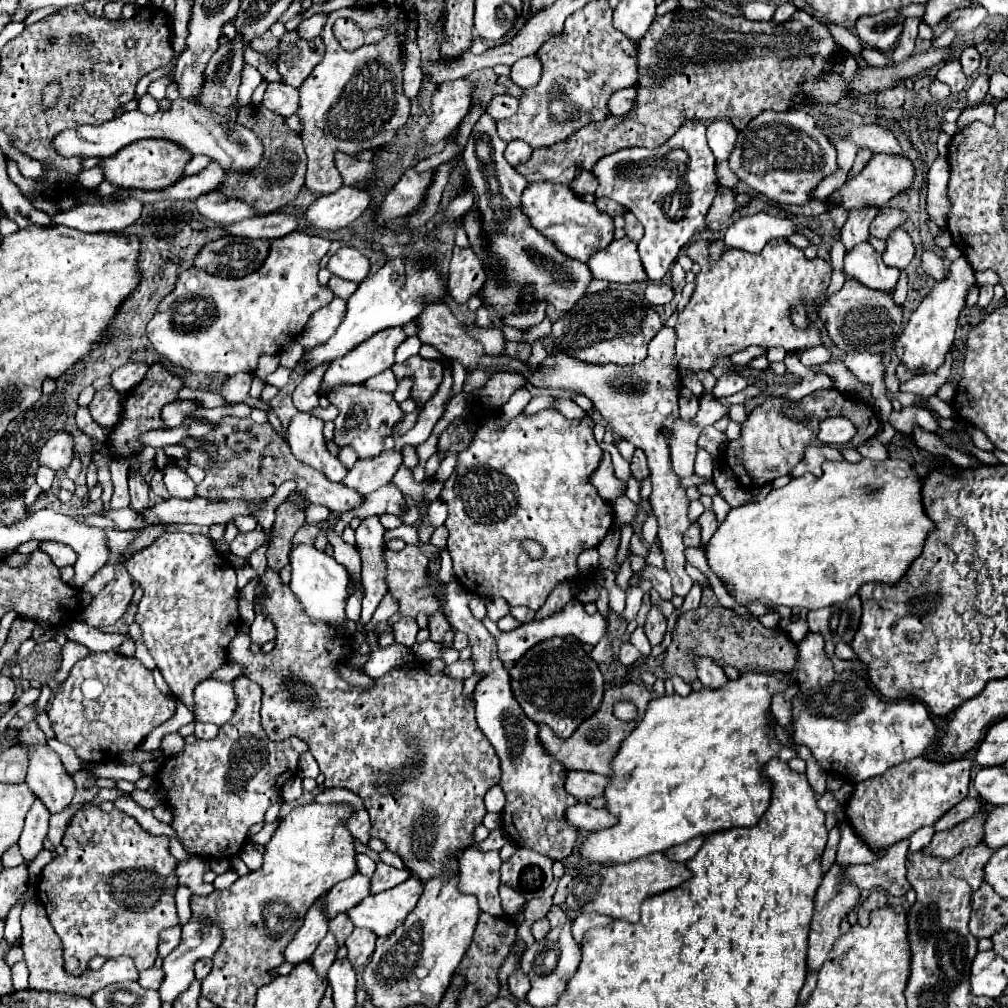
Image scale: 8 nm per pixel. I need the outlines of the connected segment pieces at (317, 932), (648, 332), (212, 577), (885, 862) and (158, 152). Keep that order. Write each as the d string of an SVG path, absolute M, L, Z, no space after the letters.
M322 896L318 898L318 902L312 904L312 908L306 914L304 926L298 930L298 934L294 936L294 940L284 950L286 962L300 964L300 962L310 960L310 956L316 950L318 942L326 936L328 918L324 918L324 910L320 910L320 902L324 902Z
M608 288L584 296L568 314L560 314L552 326L552 336L556 350L572 354L572 358L580 358L580 362L624 366L640 364L646 358L648 344L660 328L662 320L646 300L630 290Z
M180 532L160 536L154 544L128 558L124 566L144 590L136 612L142 640L172 694L192 710L194 686L224 664L228 644L240 628L236 572L216 552L208 536Z
M908 840L896 842L886 850L886 856L874 864L848 866L844 868L844 880L852 882L860 890L864 888L884 888L892 896L904 896L910 888L906 880L906 852Z
M136 140L108 158L100 158L98 166L104 172L104 180L120 188L140 188L140 190L162 190L172 186L184 170L184 164L190 160L190 152L182 150L168 140Z

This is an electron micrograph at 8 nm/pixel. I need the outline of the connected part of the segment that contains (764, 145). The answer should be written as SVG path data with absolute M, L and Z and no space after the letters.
M804 110L760 112L754 122L750 122L750 130L740 132L728 162L742 182L776 204L810 202L814 188L838 170L836 148Z

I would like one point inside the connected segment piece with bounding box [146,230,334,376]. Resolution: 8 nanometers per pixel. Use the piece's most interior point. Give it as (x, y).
(207, 324)

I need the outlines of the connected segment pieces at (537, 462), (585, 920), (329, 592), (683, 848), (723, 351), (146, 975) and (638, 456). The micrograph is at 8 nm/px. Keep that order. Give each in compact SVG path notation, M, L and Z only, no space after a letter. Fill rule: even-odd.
M482 406L480 416L474 414L474 420L476 420L476 434L474 434L474 438L470 440L468 448L464 448L464 450L458 454L456 470L454 470L452 476L444 482L444 488L442 488L442 492L440 492L440 500L446 502L446 506L448 506L448 518L446 518L444 526L448 528L448 534L450 534L446 548L448 548L450 556L452 556L454 576L456 576L456 580L458 580L468 592L472 592L472 594L476 594L476 596L482 596L482 598L486 598L486 596L502 596L510 606L524 604L524 606L528 606L528 608L532 608L532 610L538 610L538 608L544 604L544 600L548 598L548 594L550 594L550 590L554 588L554 584L558 584L558 582L562 582L562 580L570 580L570 582L572 582L572 580L578 580L578 576L576 576L576 574L578 574L578 570L576 570L576 558L578 558L578 554L580 554L582 550L586 550L586 548L596 548L596 546L604 540L608 528L612 526L612 518L614 518L614 516L612 516L612 506L610 506L606 500L600 498L600 494L596 492L594 486L588 484L590 474L598 468L598 462L600 462L600 458L602 458L602 448L596 444L596 440L594 440L594 436L592 436L592 420L590 420L590 418L586 418L586 420L568 420L566 416L562 416L562 414L556 412L556 410L542 410L542 412L536 412L534 416L526 416L526 414L522 412L522 414L518 414L514 420L510 420L506 426L502 426L502 424L500 424L500 416ZM524 538L540 540L540 544L544 546L544 556L542 556L540 560L532 560L532 558L520 548L520 540L524 540Z
M580 914L578 918L574 918L572 922L572 936L576 940L578 946L582 946L582 938L588 930L596 928L596 926L604 926L608 924L612 918L606 918L606 916L600 916L600 914Z
M308 544L296 546L290 552L290 562L292 562L290 590L302 604L304 612L310 618L318 618L330 626L340 628L346 622L346 600L348 600L348 586L350 586L348 570L326 552L316 550L314 546Z
M704 836L692 838L692 840L688 840L688 842L680 844L680 846L672 846L672 850L666 850L664 856L668 860L674 860L674 862L686 862L686 860L690 860L698 852L702 842L704 842Z
M776 238L776 240L770 240L764 246L764 250L758 254L726 246L722 250L720 258L716 262L710 262L710 246L714 242L716 240L698 240L698 242L690 242L684 248L686 256L692 258L694 262L698 262L702 270L700 270L700 274L696 274L694 294L674 326L676 334L678 334L676 356L678 356L680 366L692 368L692 370L708 370L708 364L712 364L714 358L730 356L752 344L762 346L762 348L782 346L786 352L798 352L806 346L822 344L822 334L820 334L818 326L812 320L808 320L808 326L798 330L792 324L792 312L800 304L804 308L812 308L818 304L818 300L822 300L822 296L830 284L830 276L832 276L832 266L826 260L822 260L822 258L808 260L804 256L804 250L792 246L788 242L788 238Z
M150 968L150 970L142 970L138 980L140 980L140 986L144 986L148 990L156 990L156 986L160 986L162 978L164 978L162 968Z
M636 448L634 458L632 458L632 462L630 462L630 470L632 470L632 476L638 480L638 484L642 484L644 480L650 478L650 470L648 470L646 464L648 464L648 462L646 462L646 454L644 454L640 448Z

